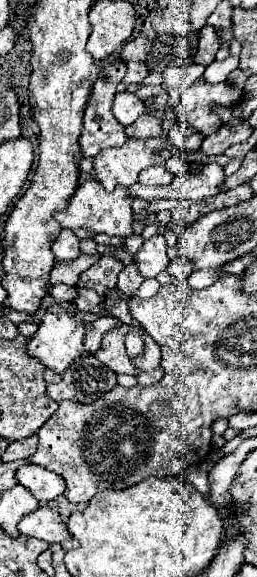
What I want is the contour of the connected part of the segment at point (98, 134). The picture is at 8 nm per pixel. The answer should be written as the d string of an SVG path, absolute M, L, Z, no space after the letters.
M121 60L111 62L99 72L99 76L93 84L93 92L91 92L87 108L85 108L85 118L83 118L85 126L83 126L83 134L81 134L81 148L83 148L85 156L95 156L99 150L109 148L109 146L123 146L123 142L127 140L123 126L115 120L115 116L111 112L111 104L113 104L113 96L117 92L117 84L123 80L125 72L127 72L125 62L121 62Z

